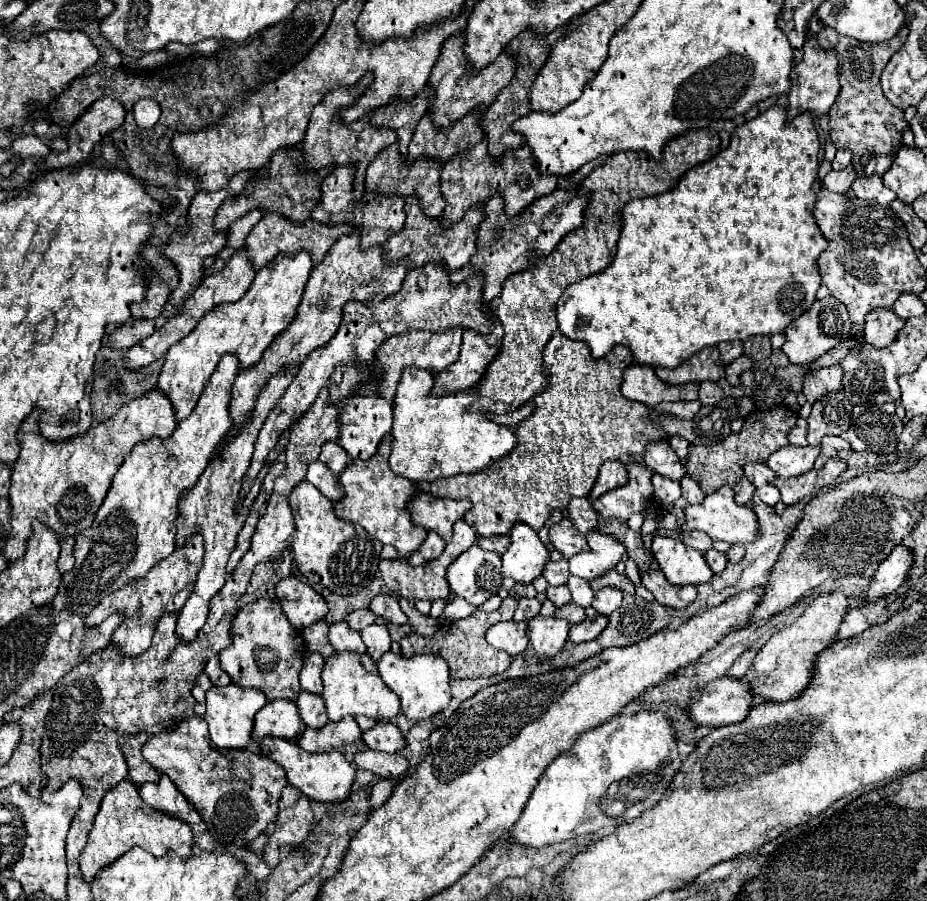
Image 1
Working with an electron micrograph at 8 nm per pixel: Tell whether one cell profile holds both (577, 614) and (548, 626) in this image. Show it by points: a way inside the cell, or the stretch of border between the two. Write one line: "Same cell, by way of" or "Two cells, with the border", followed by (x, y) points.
Two cells, with the border (555, 616), (565, 619), (566, 621), (569, 621), (571, 624)

